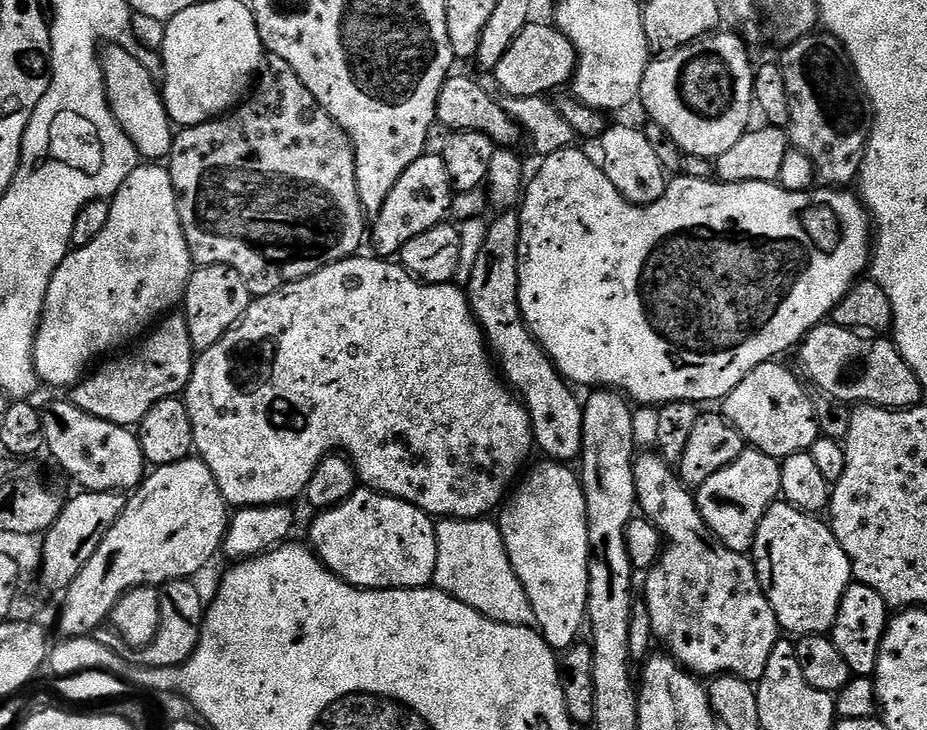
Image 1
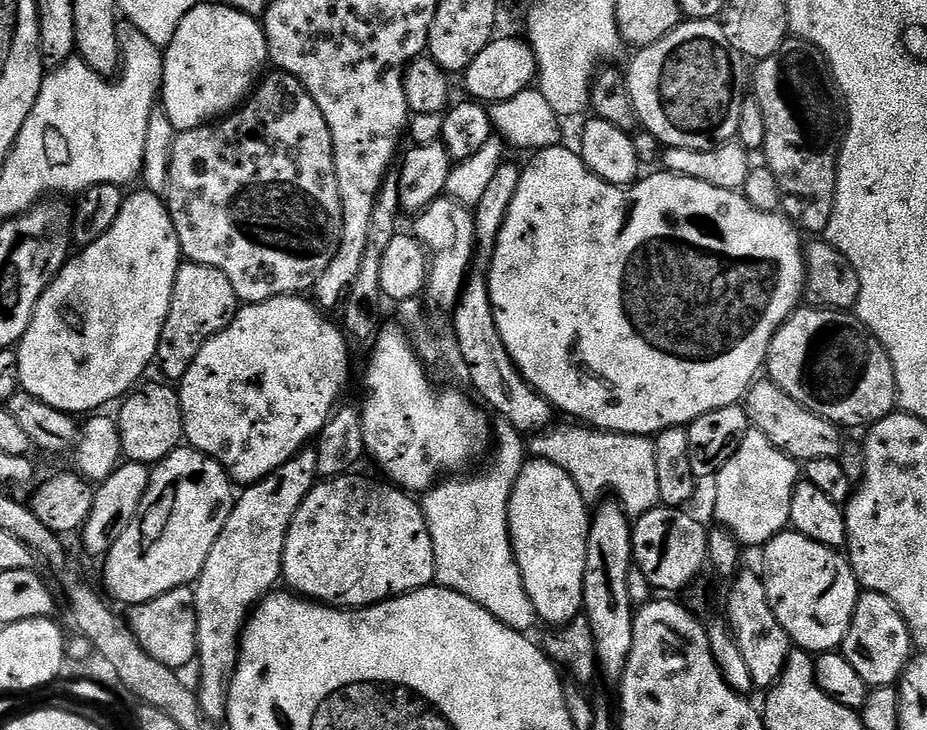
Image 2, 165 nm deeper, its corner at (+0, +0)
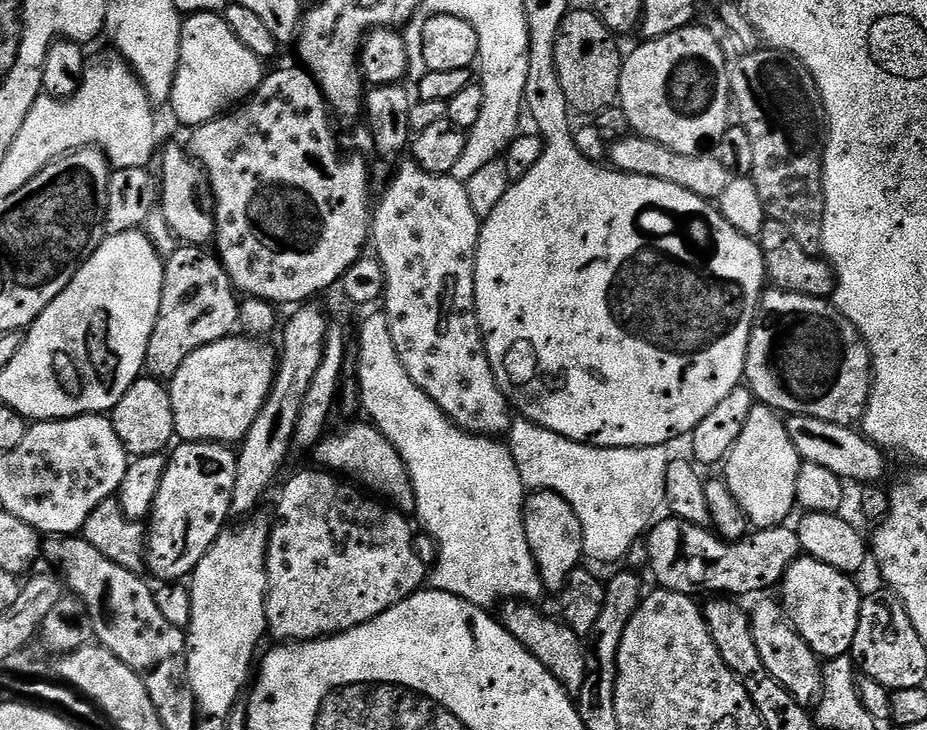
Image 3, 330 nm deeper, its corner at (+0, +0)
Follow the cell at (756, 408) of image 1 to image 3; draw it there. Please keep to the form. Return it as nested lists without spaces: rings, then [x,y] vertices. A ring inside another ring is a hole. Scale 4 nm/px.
[[[788,416],[786,423],[790,442],[794,442],[801,461],[826,466],[826,470],[834,470],[834,474],[845,481],[857,480],[860,486],[876,486],[881,483],[880,479],[888,468],[884,461],[885,453],[855,427],[822,422],[809,416]]]

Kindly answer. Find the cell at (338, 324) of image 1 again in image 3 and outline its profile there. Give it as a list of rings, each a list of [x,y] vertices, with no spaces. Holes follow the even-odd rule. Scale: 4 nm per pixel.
[[[233,334],[194,350],[178,366],[178,374],[172,376],[167,389],[174,406],[176,436],[181,441],[236,446],[246,438],[276,378],[277,353],[264,344],[244,334]]]

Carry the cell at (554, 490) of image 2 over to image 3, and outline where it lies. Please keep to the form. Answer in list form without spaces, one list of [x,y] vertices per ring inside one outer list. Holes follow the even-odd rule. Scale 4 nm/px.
[[[533,491],[524,502],[524,529],[526,542],[530,546],[545,589],[552,594],[561,592],[568,576],[577,568],[584,556],[584,539],[578,514],[574,514],[566,498],[553,492]]]

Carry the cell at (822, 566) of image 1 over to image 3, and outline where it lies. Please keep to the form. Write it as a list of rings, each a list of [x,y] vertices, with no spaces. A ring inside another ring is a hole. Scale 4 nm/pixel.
[[[801,555],[800,559],[790,566],[790,570],[786,570],[784,579],[779,585],[778,592],[781,592],[779,595],[782,597],[784,610],[788,613],[788,621],[821,658],[846,656],[851,653],[854,634],[858,634],[858,618],[862,599],[862,592],[856,589],[856,584],[852,580],[855,579],[847,572],[834,570],[834,566],[826,566],[826,562],[818,562],[813,556]]]

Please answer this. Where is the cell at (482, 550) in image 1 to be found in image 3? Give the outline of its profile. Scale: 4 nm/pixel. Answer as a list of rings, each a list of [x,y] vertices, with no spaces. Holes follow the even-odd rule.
[[[376,310],[373,316],[368,316],[364,320],[364,325],[360,328],[360,372],[358,371],[358,404],[369,421],[376,425],[376,429],[391,442],[398,450],[400,457],[404,459],[404,465],[408,467],[410,482],[414,486],[414,498],[416,499],[415,519],[420,519],[420,524],[432,535],[432,540],[436,543],[436,569],[431,569],[430,584],[438,592],[449,592],[458,598],[462,598],[471,604],[477,604],[479,608],[485,610],[495,609],[495,604],[510,600],[523,600],[525,602],[536,602],[540,595],[545,595],[546,589],[540,572],[536,568],[536,563],[532,557],[530,546],[526,542],[526,530],[524,529],[524,502],[526,499],[526,489],[522,478],[518,474],[518,466],[514,466],[514,458],[510,454],[507,443],[490,436],[474,436],[471,432],[463,432],[456,423],[443,412],[440,407],[418,385],[412,381],[410,374],[402,366],[402,362],[396,353],[394,342],[390,338],[390,326],[388,317],[383,311]]]

